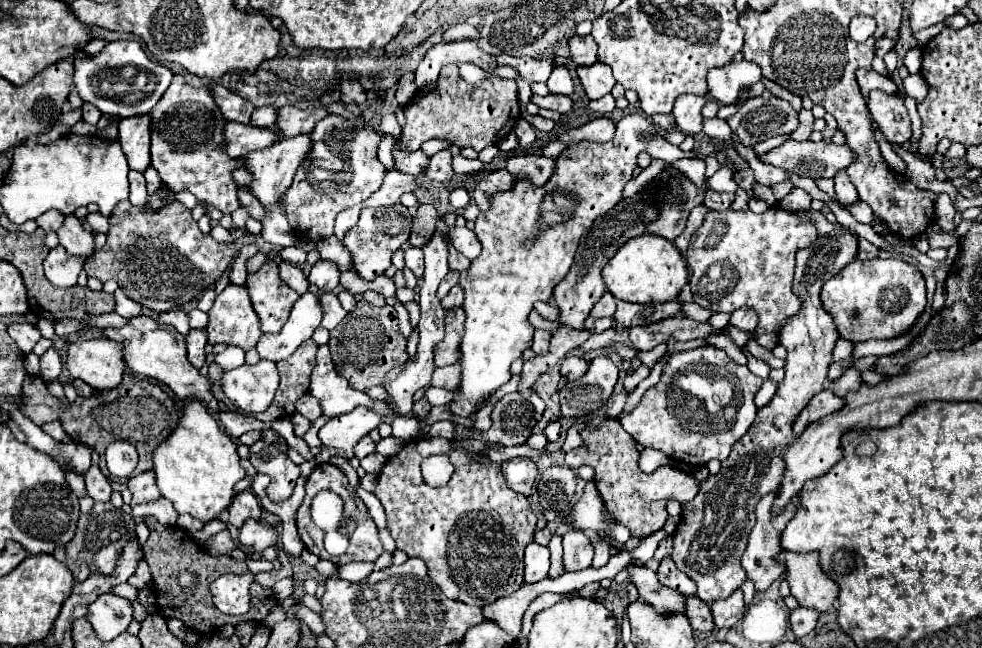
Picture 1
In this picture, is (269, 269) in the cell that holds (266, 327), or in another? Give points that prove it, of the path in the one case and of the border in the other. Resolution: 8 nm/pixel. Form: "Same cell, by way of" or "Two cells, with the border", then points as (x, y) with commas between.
Same cell, by way of (266, 309)

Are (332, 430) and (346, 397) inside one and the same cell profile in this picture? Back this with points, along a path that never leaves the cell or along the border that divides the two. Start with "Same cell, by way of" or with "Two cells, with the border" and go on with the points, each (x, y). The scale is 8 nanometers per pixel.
Two cells, with the border (329, 419), (350, 413), (358, 406), (368, 406), (370, 410), (382, 414), (384, 419)

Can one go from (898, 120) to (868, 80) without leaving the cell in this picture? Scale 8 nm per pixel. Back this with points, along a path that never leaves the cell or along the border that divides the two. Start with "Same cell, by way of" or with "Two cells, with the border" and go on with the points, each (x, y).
Two cells, with the border (866, 98), (869, 96), (869, 93), (875, 89), (881, 89), (882, 92), (888, 94), (898, 93)

